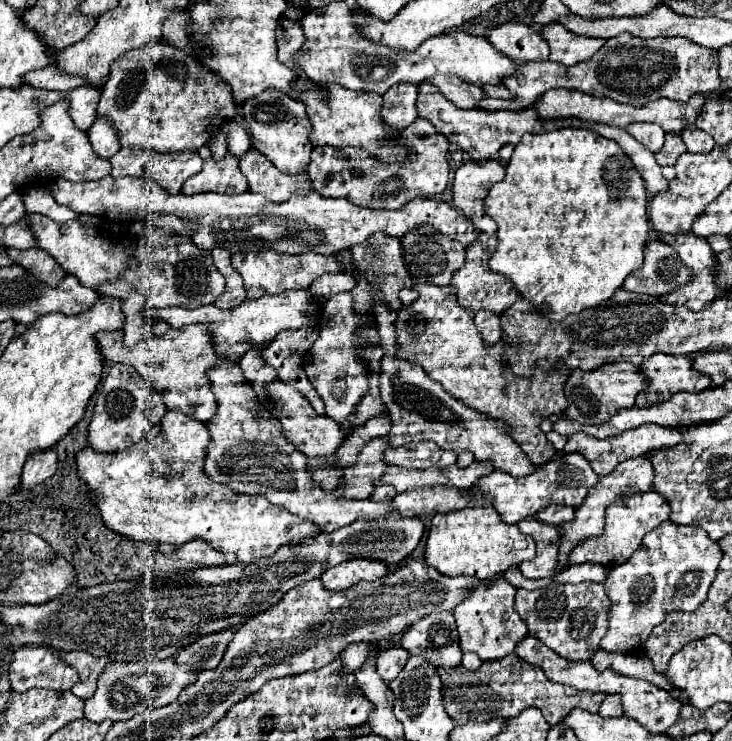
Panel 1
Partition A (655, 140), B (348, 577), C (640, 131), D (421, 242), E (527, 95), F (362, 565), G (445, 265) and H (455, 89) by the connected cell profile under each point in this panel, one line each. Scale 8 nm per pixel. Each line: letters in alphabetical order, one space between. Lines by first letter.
A C
B F
D G
E
H

